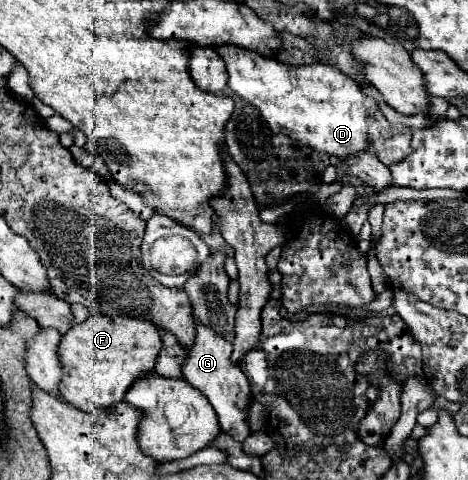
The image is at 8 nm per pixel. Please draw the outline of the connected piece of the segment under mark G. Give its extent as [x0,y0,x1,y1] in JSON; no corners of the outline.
[182,323,252,441]

